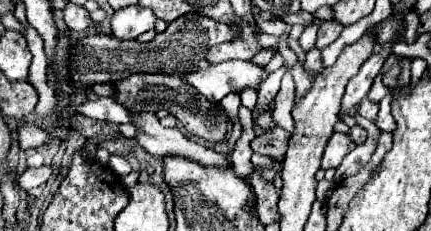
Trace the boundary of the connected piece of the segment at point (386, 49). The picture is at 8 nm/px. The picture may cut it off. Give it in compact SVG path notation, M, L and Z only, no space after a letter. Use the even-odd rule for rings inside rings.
M383 44L383 50L379 54L373 54L357 72L357 76L353 76L353 80L347 84L345 88L345 94L341 98L341 110L339 110L339 118L347 116L351 112L351 108L355 108L369 92L371 84L373 84L373 78L379 74L385 58L389 56L391 52L391 44Z

